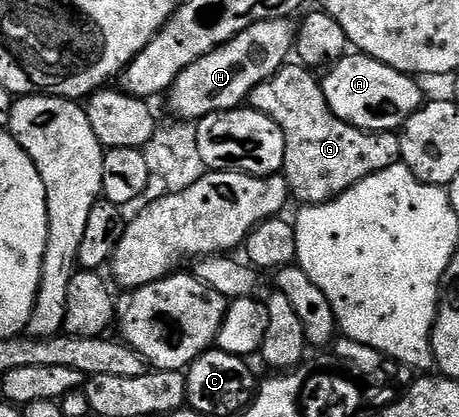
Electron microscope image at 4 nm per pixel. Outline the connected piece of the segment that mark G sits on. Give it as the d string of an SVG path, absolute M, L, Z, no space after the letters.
M285 65L279 69L279 71L272 77L268 77L266 81L262 84L256 85L254 89L252 89L248 103L249 106L253 107L255 111L259 111L260 113L264 113L268 117L272 117L272 121L276 121L276 125L280 125L280 129L284 133L284 141L286 142L286 160L284 161L284 165L282 166L282 171L286 177L286 184L290 186L290 194L293 196L295 200L299 199L299 204L309 205L311 203L327 203L330 199L335 199L337 195L340 193L344 193L348 188L352 185L356 185L360 181L364 181L364 177L368 177L372 173L376 173L377 171L383 171L384 169L388 169L392 165L396 165L399 163L402 157L402 150L400 149L400 138L393 131L362 131L359 127L353 127L352 125L348 125L344 121L340 121L340 117L336 117L332 113L332 109L328 105L328 101L324 97L324 93L322 92L321 82L316 78L314 79L315 72L313 70L307 69L301 65Z

